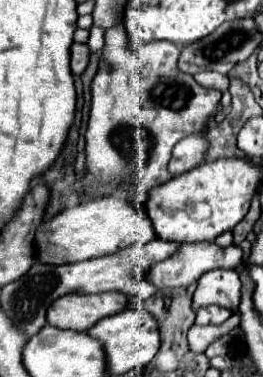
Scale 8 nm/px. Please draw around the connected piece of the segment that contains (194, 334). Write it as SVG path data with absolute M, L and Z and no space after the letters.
M231 314L231 318L227 322L223 322L221 326L197 326L197 324L193 324L189 330L189 336L187 336L189 350L193 348L195 352L203 352L211 342L229 334L237 326L239 326L239 316L235 316L235 314Z

